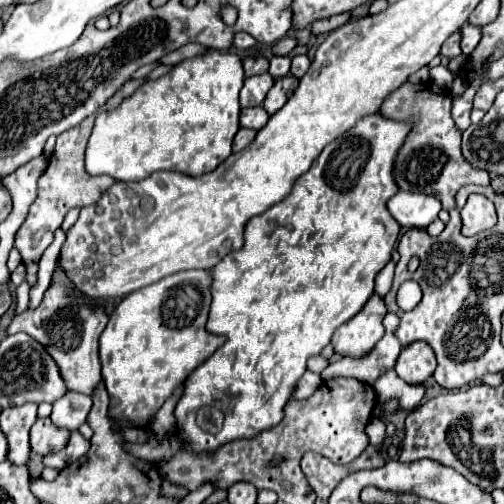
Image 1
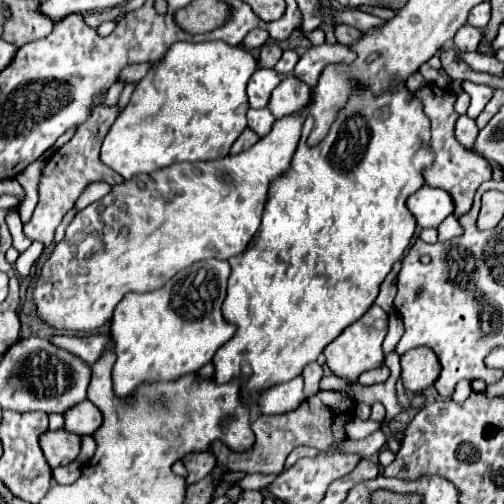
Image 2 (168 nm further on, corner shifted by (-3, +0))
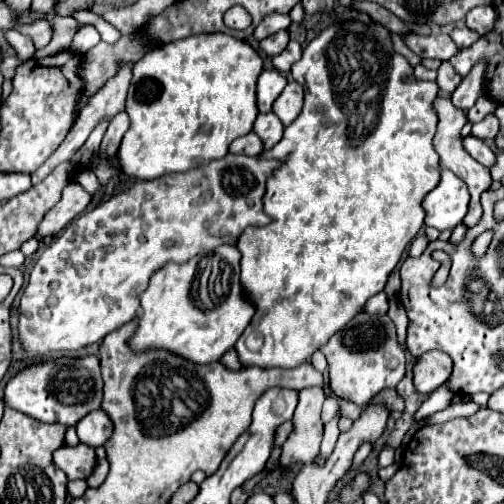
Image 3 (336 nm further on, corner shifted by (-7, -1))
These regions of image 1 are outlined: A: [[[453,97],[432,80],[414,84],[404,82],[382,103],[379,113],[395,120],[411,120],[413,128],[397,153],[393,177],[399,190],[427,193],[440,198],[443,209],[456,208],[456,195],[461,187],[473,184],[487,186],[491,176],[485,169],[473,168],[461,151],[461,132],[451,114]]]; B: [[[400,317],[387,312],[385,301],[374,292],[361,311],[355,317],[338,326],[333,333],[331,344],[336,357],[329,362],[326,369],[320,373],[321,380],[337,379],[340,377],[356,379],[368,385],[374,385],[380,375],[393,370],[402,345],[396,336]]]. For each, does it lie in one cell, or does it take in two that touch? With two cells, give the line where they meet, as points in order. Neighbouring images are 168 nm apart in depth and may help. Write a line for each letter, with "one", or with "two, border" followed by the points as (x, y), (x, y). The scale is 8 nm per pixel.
A: one
B: two, border (386, 311), (383, 320), (384, 334), (370, 352), (361, 357), (336, 357)

